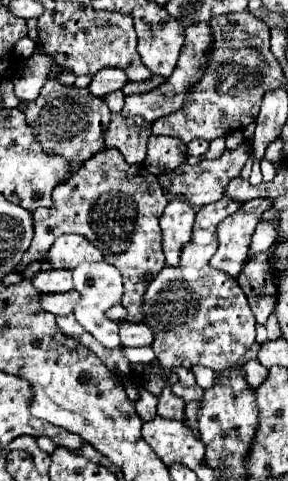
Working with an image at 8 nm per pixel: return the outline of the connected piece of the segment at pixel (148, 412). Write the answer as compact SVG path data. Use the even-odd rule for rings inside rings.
M142 385L138 387L138 391L140 391L140 397L138 397L138 401L134 403L134 405L136 405L136 411L138 411L138 415L142 417L142 421L150 421L150 419L156 417L158 397L156 397L154 393L150 393L148 389L144 389Z

